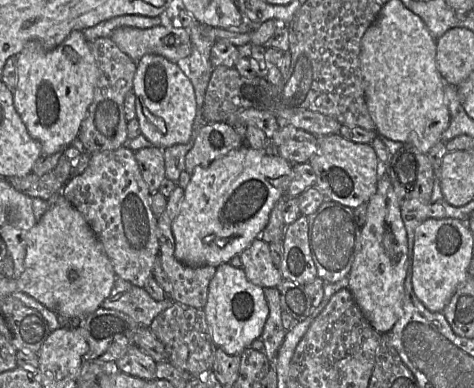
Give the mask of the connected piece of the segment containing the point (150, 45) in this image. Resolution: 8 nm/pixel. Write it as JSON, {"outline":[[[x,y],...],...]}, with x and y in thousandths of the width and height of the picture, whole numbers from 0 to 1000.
{"outline":[[[363,54],[314,75],[251,70],[232,95],[247,121],[281,157],[308,139],[338,142],[373,168],[390,168],[403,134],[399,77]]]}

